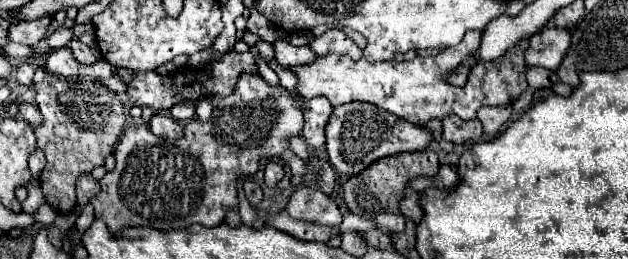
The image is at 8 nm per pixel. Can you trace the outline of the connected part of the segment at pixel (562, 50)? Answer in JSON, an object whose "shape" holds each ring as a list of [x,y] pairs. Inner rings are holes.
{"shape":[[[546,26],[530,38],[526,64],[556,70],[570,48],[570,34],[556,26]]]}

